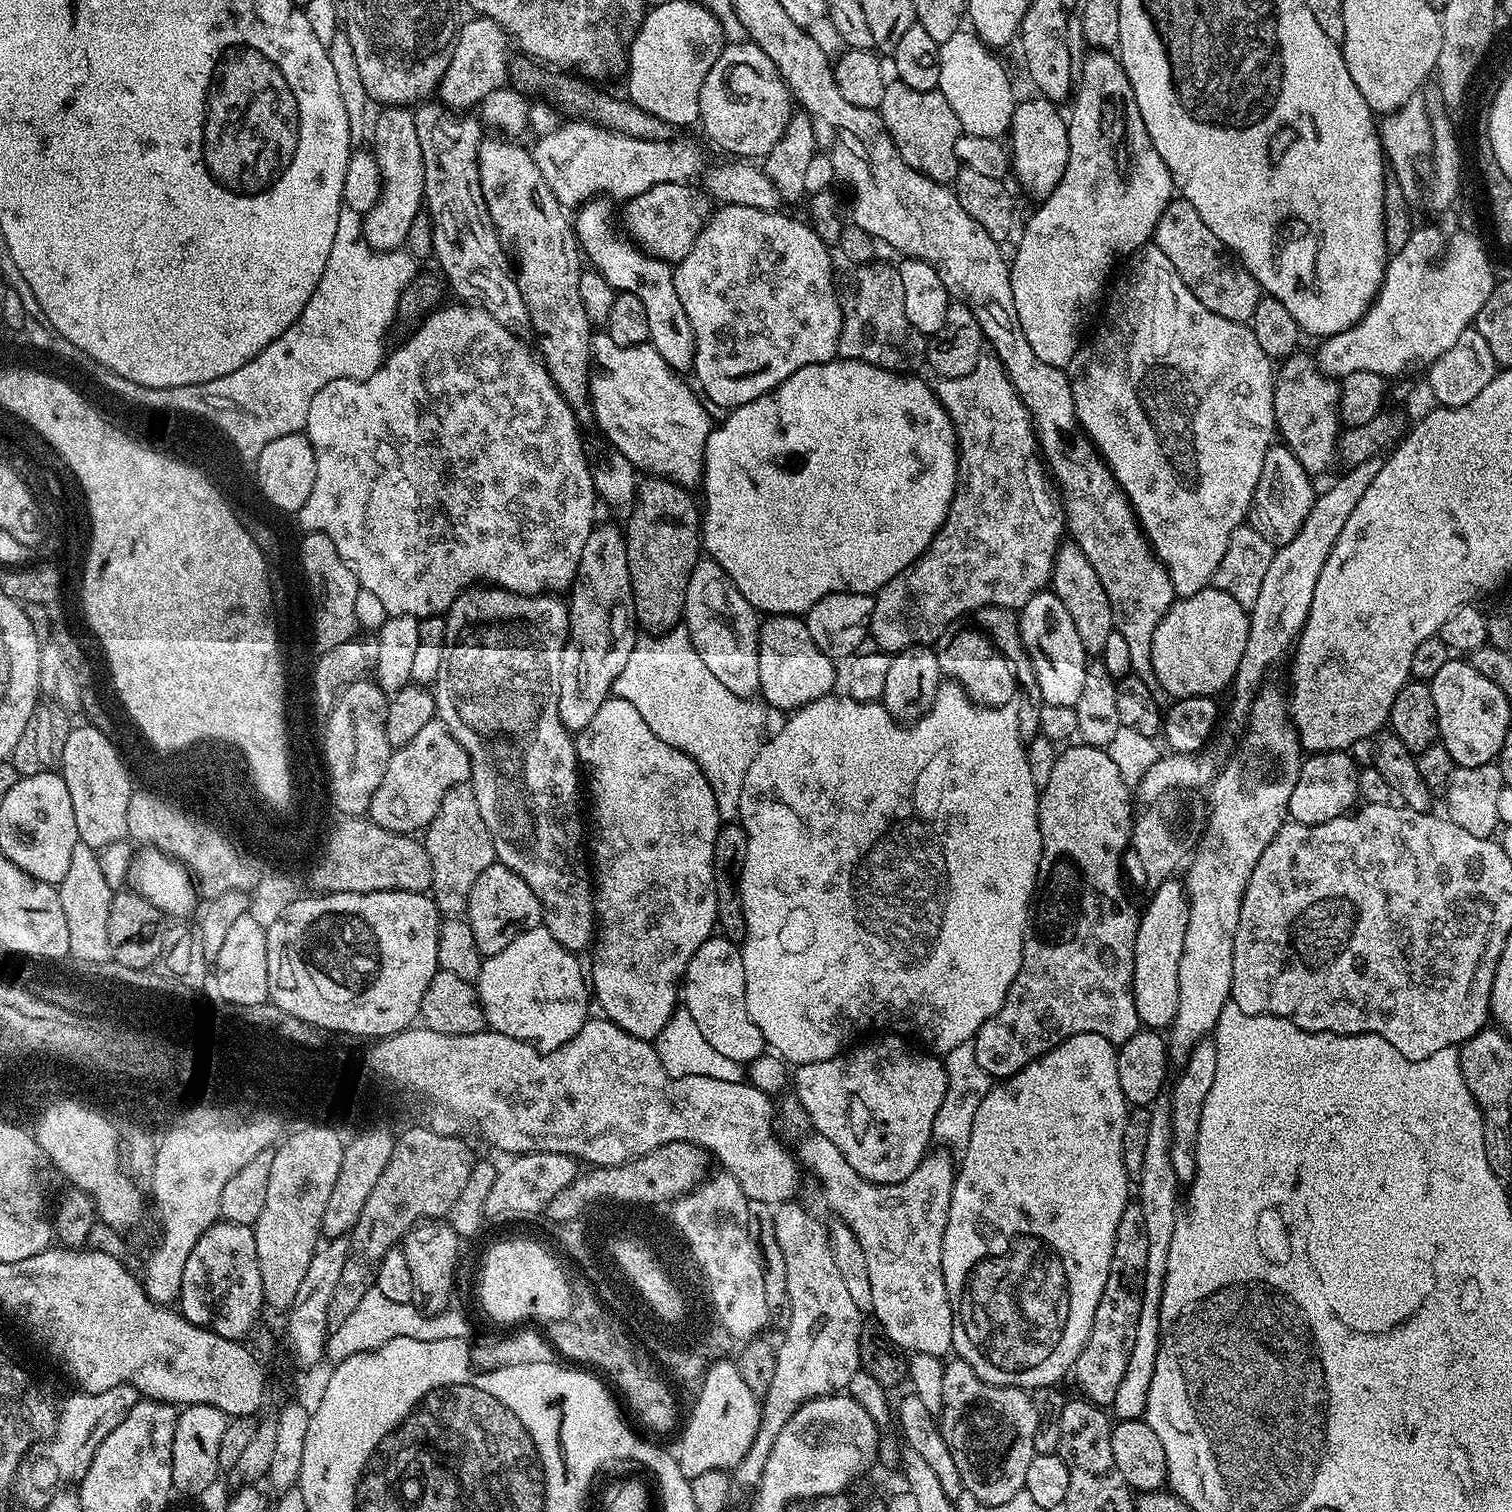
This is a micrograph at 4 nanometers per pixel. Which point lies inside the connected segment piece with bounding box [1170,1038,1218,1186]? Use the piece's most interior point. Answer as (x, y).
(1189, 1091)

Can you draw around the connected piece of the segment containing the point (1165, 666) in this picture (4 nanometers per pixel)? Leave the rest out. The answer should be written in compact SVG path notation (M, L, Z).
M1214 586L1177 599L1154 630L1152 661L1160 688L1168 691L1172 698L1215 697L1216 692L1223 688L1225 691L1236 677L1242 654L1246 654L1249 623L1250 616L1245 608Z

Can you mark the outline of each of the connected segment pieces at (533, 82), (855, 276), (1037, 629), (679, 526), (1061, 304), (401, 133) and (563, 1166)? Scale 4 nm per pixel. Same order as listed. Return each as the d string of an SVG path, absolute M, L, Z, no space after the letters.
M531 58L513 59L510 64L510 80L518 91L525 94L544 92L543 99L551 104L557 112L568 118L586 120L600 128L609 128L611 132L626 134L630 138L643 140L671 140L674 136L674 126L670 122L662 122L662 118L654 118L654 114L646 114L633 100L611 96L590 88L586 84L570 80L562 80L551 76L547 67L541 66Z
M861 264L849 267L844 281L838 284L842 310L842 334L838 338L837 357L842 360L861 360L888 372L912 374L924 368L928 340L906 318L906 298L902 294L899 267L888 264Z
M1050 590L1039 592L1030 602L1026 602L1024 607L1018 612L1018 633L1020 640L1024 643L1024 648L1028 651L1028 656L1032 659L1032 668L1036 671L1036 684L1040 687L1041 701L1050 706L1062 706L1063 708L1075 708L1078 698L1082 695L1082 686L1086 679L1086 666L1089 662L1089 655L1084 651L1082 641L1078 638L1078 630L1074 627L1074 622L1058 602L1058 598Z
M648 476L639 481L636 498L631 505L632 517L626 527L628 542L628 569L632 587L634 620L648 634L671 632L681 623L686 602L686 586L694 566L702 558L702 512L693 493L664 476Z
M1111 51L1089 53L1084 65L1081 68L1079 65L1078 83L1071 101L1072 117L1069 115L1066 120L1066 170L1058 186L1039 201L1040 209L1029 218L1016 248L1016 257L1010 260L1014 310L1018 310L1022 334L1026 334L1026 342L1030 342L1034 354L1038 354L1046 366L1063 369L1067 369L1081 346L1080 327L1084 324L1084 315L1103 290L1108 271L1117 267L1119 256L1131 256L1155 237L1158 218L1162 218L1162 210L1174 199L1172 175L1158 150L1154 150L1150 134L1146 134L1146 122L1142 122L1126 70Z
M384 106L379 109L380 117L370 128L370 140L376 143L374 155L380 171L380 196L372 209L363 213L364 240L377 252L395 252L405 247L404 239L416 224L416 215L422 212L424 199L424 163L422 162L422 142L418 142L418 130L414 126L414 115L404 106Z
M526 1153L509 1159L505 1168L496 1174L496 1181L486 1197L485 1217L492 1216L536 1216L547 1209L550 1198L560 1190L566 1190L578 1175L577 1161L562 1153Z

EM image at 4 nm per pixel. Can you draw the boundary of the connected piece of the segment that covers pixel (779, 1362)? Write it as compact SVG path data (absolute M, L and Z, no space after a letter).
M796 1202L779 1205L773 1211L774 1234L778 1234L778 1246L782 1249L782 1259L786 1261L786 1290L790 1294L790 1322L783 1329L784 1341L776 1348L776 1365L774 1378L770 1382L770 1390L766 1390L760 1406L760 1421L758 1432L754 1434L754 1442L750 1442L750 1450L731 1469L732 1495L740 1498L744 1488L755 1489L766 1468L766 1458L770 1458L770 1450L774 1450L774 1438L790 1422L790 1418L808 1400L815 1400L817 1396L830 1396L845 1391L854 1373L861 1369L858 1338L862 1314L858 1306L850 1299L846 1285L838 1274L838 1266L834 1266L834 1254L830 1250L828 1230L825 1221L815 1220L804 1208L799 1208Z

